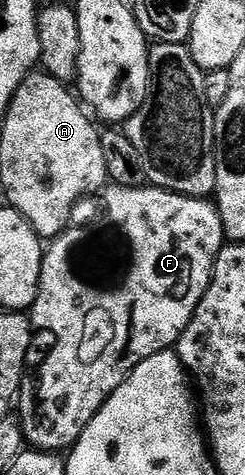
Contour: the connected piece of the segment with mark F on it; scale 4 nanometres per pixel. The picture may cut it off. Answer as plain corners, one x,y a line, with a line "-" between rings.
109,184
103,190
103,197
104,210
101,211
100,218
89,229
69,227
59,237
51,238
50,244
44,250
40,286
36,288
36,302
31,307
30,320
39,332
41,329
42,332
49,333
56,342
53,343
48,358
40,365
40,382
36,385
36,402
33,403
32,410
25,417
22,417
25,442
33,450
42,453
59,454
61,451
71,450
77,439
82,435
82,431
86,431
90,419
94,419
96,412
103,407
106,399
110,399
112,392
130,376
134,367
138,367
138,363
142,363
142,359
150,359
150,355
175,346
186,331
186,327
191,323
202,295
206,295
206,291
212,282
212,272
216,266
216,260
226,244
220,210
216,208
211,200
202,197
183,197
170,192
168,189
155,187
131,189
130,187
113,184

